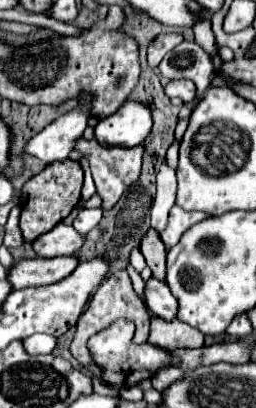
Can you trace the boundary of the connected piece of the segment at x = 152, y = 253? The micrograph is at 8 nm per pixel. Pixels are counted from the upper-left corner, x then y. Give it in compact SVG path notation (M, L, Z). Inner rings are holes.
M149 230L141 240L141 254L153 272L153 278L165 282L165 244L155 230Z

